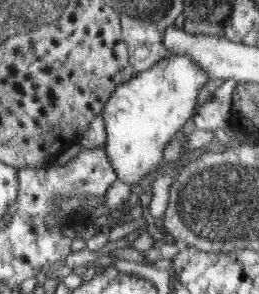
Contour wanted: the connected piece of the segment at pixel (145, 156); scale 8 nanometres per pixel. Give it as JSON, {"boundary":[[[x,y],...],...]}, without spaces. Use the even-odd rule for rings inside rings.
{"boundary":[[[167,54],[150,69],[136,73],[129,82],[116,88],[102,115],[107,136],[104,148],[116,168],[117,179],[139,184],[145,174],[162,169],[166,148],[193,116],[199,90],[210,79],[208,72],[189,55]]]}

